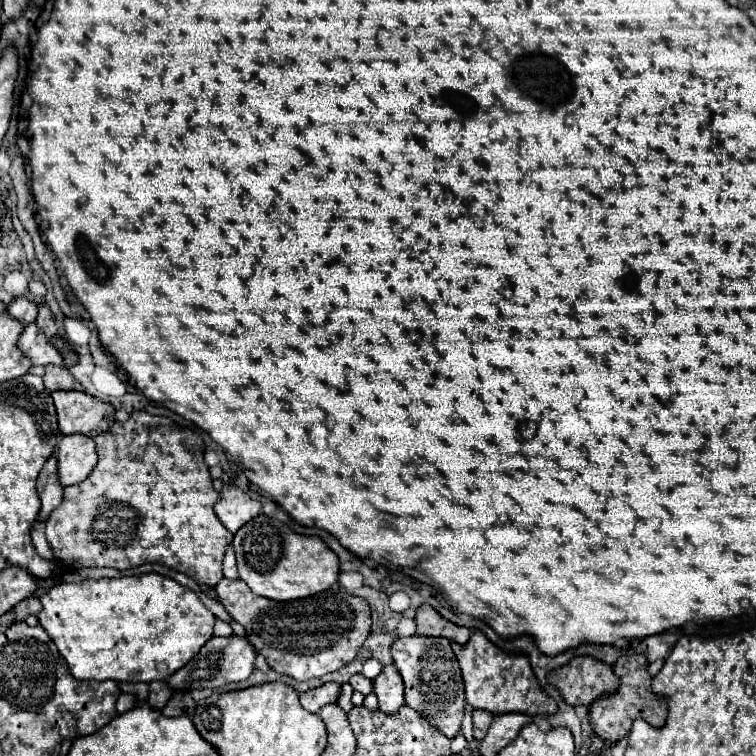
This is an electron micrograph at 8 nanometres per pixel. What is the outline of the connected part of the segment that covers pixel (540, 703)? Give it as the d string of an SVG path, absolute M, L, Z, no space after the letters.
M482 631L472 633L470 641L464 645L452 643L452 649L454 649L460 669L462 669L462 677L464 677L464 685L466 685L466 701L474 709L492 711L494 715L510 713L510 711L526 713L526 715L556 713L556 709L558 709L556 701L548 693L544 693L544 689L540 687L540 683L532 671L530 659L526 655L502 651L492 641L488 641Z

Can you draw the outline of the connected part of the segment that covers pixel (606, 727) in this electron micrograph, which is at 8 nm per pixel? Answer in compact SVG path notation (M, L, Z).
M636 653L636 655L630 655L630 657L620 657L614 663L614 673L620 679L620 687L614 693L604 695L602 699L596 699L590 705L590 723L592 723L592 729L602 739L616 743L616 741L620 741L622 737L628 735L628 731L632 727L632 721L638 719L638 717L646 719L654 727L662 727L664 721L666 721L668 703L666 703L666 697L656 695L652 691L652 675L648 673L648 659L646 659L646 655Z

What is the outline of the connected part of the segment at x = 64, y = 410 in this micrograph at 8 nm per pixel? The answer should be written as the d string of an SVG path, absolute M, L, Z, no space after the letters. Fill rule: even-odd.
M54 391L52 399L62 435L80 433L94 439L100 433L106 433L116 421L116 409L110 403L98 401L84 391Z

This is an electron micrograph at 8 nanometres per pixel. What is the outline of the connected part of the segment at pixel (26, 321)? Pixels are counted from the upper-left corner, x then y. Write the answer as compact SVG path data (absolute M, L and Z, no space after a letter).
M16 297L12 299L12 303L8 305L8 315L12 315L14 319L18 319L22 325L30 325L36 321L36 315L38 315L38 309L36 309L36 303L26 299L26 297Z

